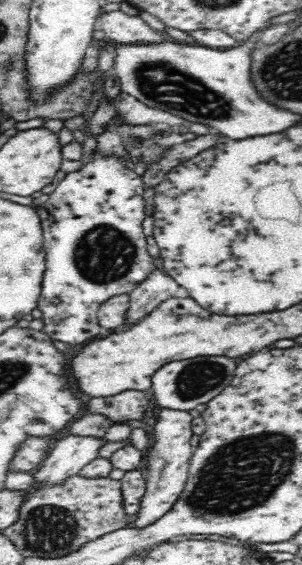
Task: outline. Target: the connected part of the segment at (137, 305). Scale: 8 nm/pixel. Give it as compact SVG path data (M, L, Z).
M157 268L150 273L150 278L139 283L130 294L130 309L126 313L124 325L113 331L122 331L137 324L146 317L154 308L159 307L164 301L176 295L179 285L175 280L167 277L167 273Z

